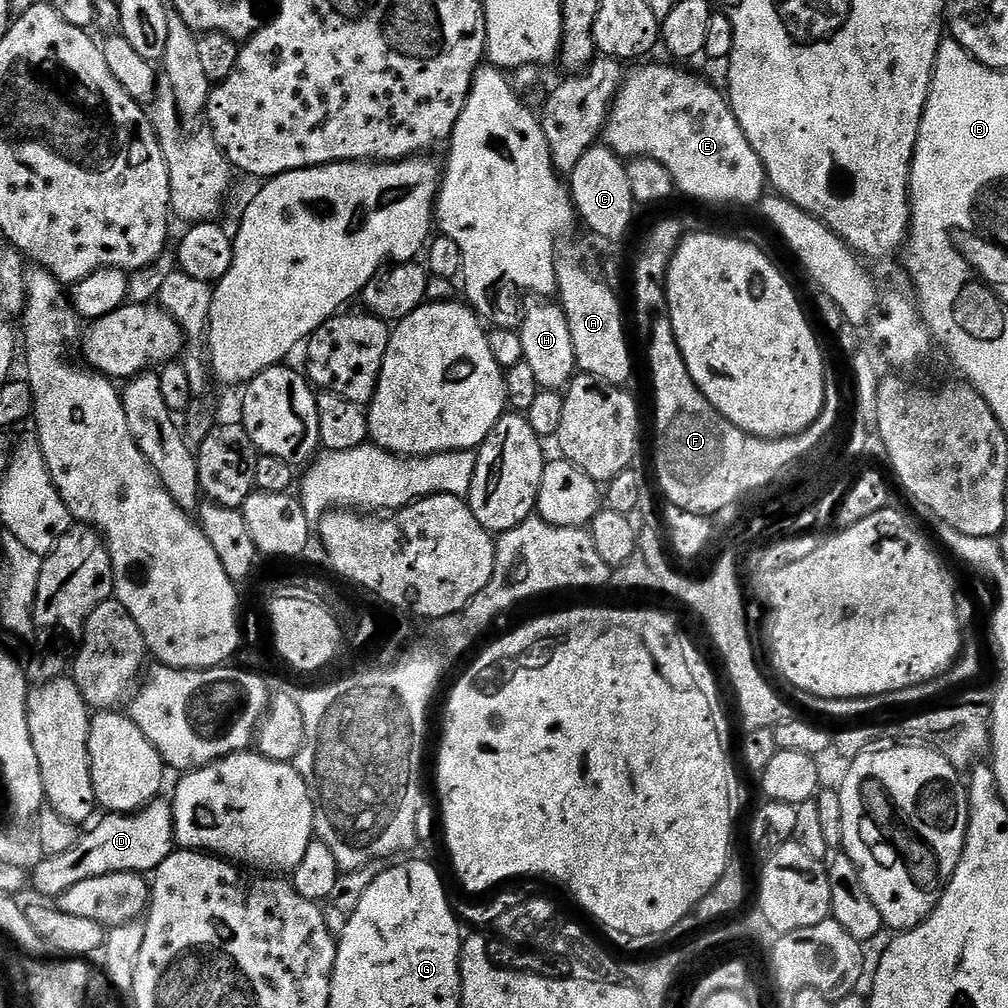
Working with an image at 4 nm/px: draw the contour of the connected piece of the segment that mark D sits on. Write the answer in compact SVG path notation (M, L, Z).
M154 799L138 812L104 814L101 817L76 843L66 850L42 857L44 859L31 869L30 886L42 895L39 897L54 900L86 878L98 878L111 872L151 874L174 851L174 814L167 799Z

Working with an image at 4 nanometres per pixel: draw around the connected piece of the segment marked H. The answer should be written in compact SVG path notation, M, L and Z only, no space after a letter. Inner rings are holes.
M529 295L522 304L522 319L518 329L522 338L522 354L530 365L534 379L541 390L564 390L577 375L574 338L570 338L570 326L564 313L555 299Z

